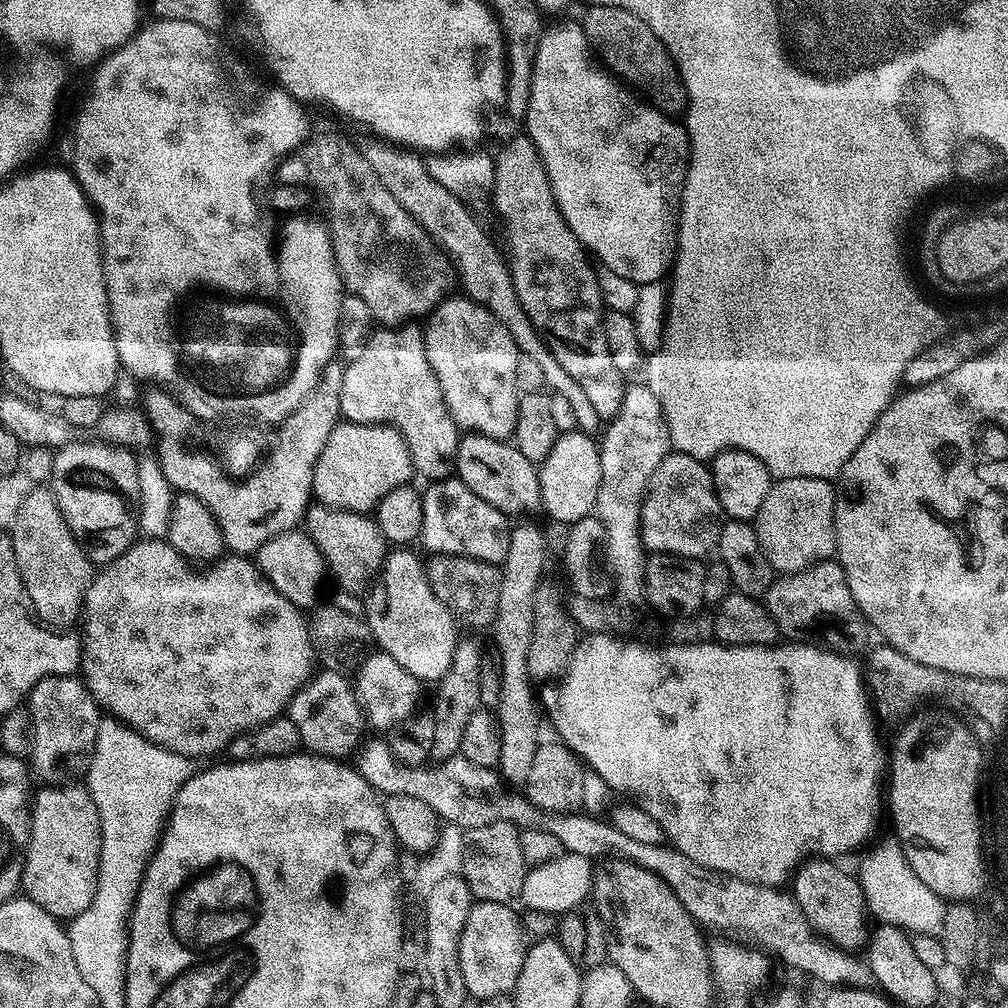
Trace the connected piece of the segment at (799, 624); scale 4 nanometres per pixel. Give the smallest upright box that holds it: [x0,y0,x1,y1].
[762,558,869,658]

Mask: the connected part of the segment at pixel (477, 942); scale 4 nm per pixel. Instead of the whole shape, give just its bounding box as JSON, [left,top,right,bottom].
[458,902,526,1001]

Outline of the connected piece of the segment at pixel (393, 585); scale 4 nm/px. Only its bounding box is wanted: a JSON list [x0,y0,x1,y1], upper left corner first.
[364,546,458,682]

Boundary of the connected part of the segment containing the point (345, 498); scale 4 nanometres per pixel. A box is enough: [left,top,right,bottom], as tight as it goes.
[312,422,414,514]

